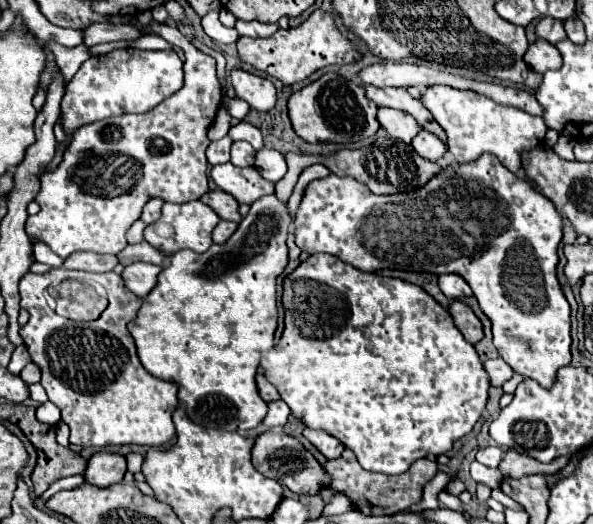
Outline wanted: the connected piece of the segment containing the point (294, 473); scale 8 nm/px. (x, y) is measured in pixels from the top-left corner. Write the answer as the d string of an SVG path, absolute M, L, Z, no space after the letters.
M267 431L257 437L253 445L253 465L259 473L275 481L281 481L297 495L303 495L303 493L315 495L331 483L327 471L319 465L319 461L295 437L289 437L283 431Z

